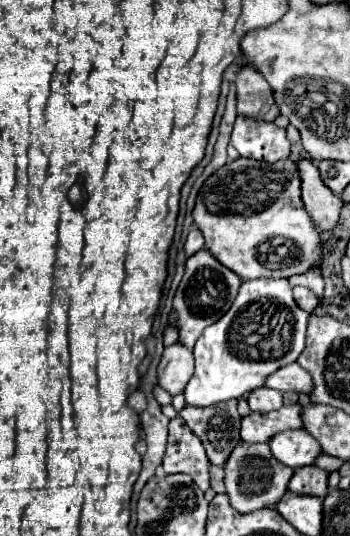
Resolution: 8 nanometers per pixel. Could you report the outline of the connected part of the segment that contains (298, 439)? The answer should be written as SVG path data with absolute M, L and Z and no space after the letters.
M306 430L280 432L280 436L270 440L270 450L276 460L288 464L290 468L312 466L322 454L322 446Z

